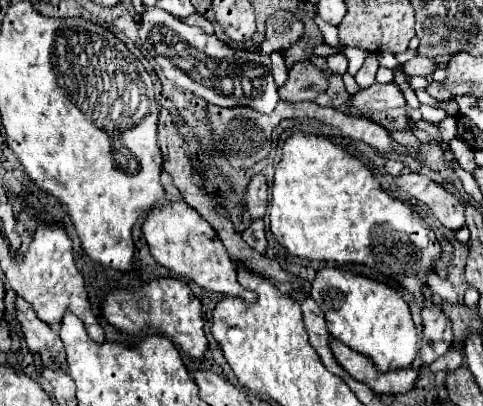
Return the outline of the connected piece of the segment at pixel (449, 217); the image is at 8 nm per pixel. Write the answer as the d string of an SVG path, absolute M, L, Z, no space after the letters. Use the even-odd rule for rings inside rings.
M414 172L400 174L396 176L396 184L398 188L406 190L414 198L422 200L434 212L434 216L444 224L444 228L458 232L460 228L466 226L464 206L460 204L460 200L454 198L444 186L436 184L428 176L414 174Z

